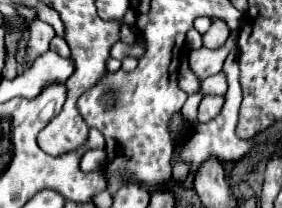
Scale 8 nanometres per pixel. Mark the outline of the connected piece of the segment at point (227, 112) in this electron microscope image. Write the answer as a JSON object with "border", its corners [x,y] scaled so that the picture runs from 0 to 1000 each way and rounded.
{"border":[[[823,245],[801,293],[794,293],[794,322],[787,322],[801,380],[809,380],[809,438],[801,438],[801,495],[794,495],[794,524],[773,563],[759,563],[752,582],[738,591],[716,591],[695,639],[667,668],[667,688],[652,688],[652,707],[638,707],[624,764],[652,764],[652,784],[674,793],[674,813],[688,813],[695,793],[709,793],[716,774],[730,774],[738,755],[766,745],[773,764],[787,774],[809,774],[809,784],[837,784],[851,774],[872,736],[887,736],[908,688],[901,678],[865,678],[837,649],[837,591],[844,591],[844,534],[851,534],[851,495],[858,495],[858,428],[851,428],[851,341],[844,341],[844,303],[837,303],[837,255]]]}

